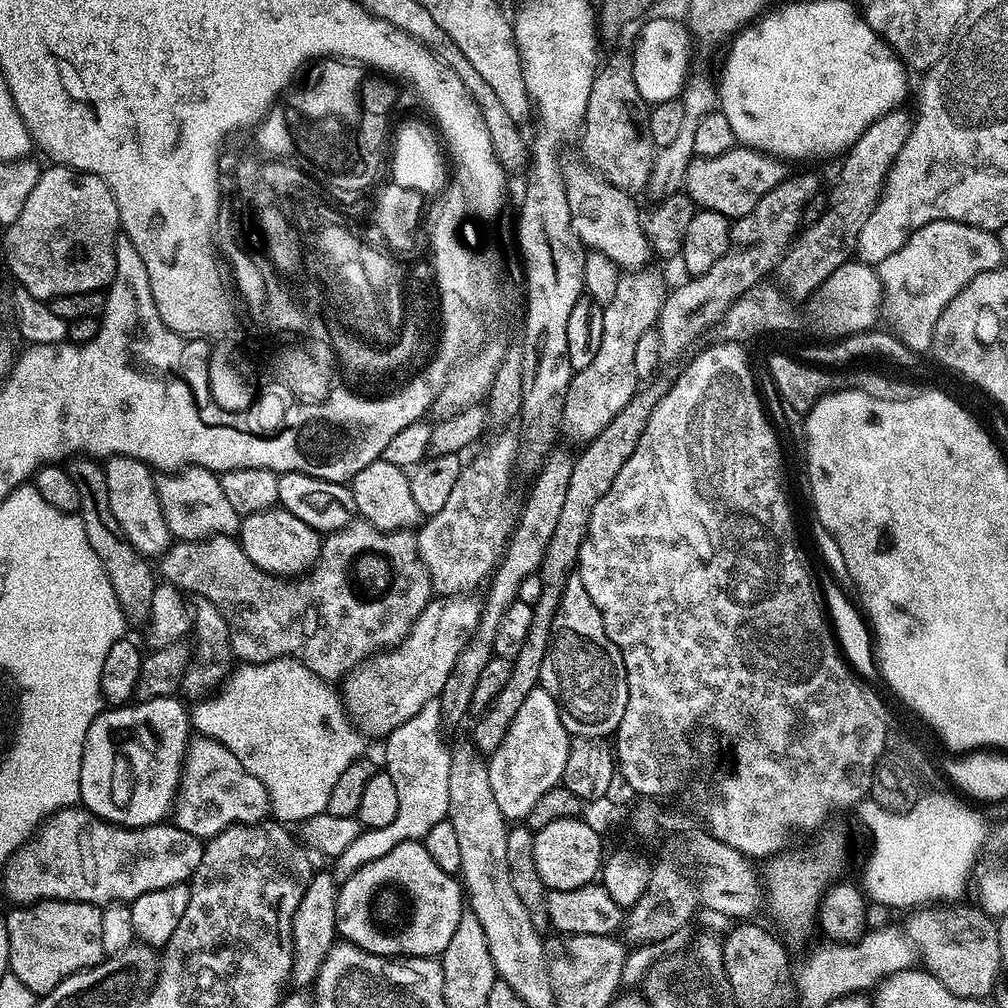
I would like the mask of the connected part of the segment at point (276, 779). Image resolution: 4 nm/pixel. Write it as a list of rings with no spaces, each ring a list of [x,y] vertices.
[[[271,660],[266,664],[244,664],[237,667],[220,685],[219,689],[211,694],[197,699],[196,705],[191,705],[190,708],[190,724],[193,729],[196,728],[201,737],[209,740],[216,740],[230,750],[230,754],[234,754],[234,758],[238,758],[238,762],[242,762],[242,766],[246,766],[246,770],[250,770],[250,774],[254,774],[254,778],[258,778],[258,782],[262,782],[262,786],[266,786],[268,791],[268,801],[270,803],[270,812],[279,823],[285,826],[299,826],[306,818],[314,818],[314,814],[322,814],[327,812],[328,803],[330,802],[330,790],[334,786],[334,782],[338,782],[338,777],[346,771],[346,766],[350,766],[354,761],[361,759],[365,755],[364,740],[360,737],[361,729],[348,721],[348,716],[344,713],[346,707],[345,701],[341,699],[331,683],[320,679],[300,660]]]

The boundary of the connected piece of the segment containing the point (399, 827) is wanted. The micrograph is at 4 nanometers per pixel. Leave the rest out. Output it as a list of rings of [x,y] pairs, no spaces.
[[[435,699],[426,702],[426,706],[422,706],[422,710],[418,710],[418,714],[414,714],[414,718],[402,722],[402,726],[398,726],[394,731],[388,733],[383,741],[383,744],[385,743],[384,760],[388,763],[385,764],[386,770],[390,774],[390,778],[394,778],[394,786],[398,789],[398,814],[394,817],[394,822],[390,822],[390,826],[361,831],[360,836],[354,838],[354,842],[350,842],[350,846],[346,846],[346,850],[342,850],[340,856],[335,857],[336,868],[334,867],[334,872],[337,877],[347,878],[354,875],[358,870],[362,870],[362,866],[382,858],[382,854],[390,854],[390,850],[394,850],[394,846],[398,846],[402,842],[407,840],[423,841],[424,836],[437,822],[446,819],[448,803],[450,802],[452,754],[449,745],[444,745],[443,730],[445,731],[442,727],[440,701]]]

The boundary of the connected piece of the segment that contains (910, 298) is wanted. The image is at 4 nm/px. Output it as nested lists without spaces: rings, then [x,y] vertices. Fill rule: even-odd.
[[[939,220],[912,232],[902,247],[876,266],[895,335],[914,353],[927,353],[936,334],[936,323],[955,296],[976,276],[996,271],[1005,260],[999,235],[986,228]]]

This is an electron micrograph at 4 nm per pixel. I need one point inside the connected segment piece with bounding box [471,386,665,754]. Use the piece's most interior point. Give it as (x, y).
(596, 466)

